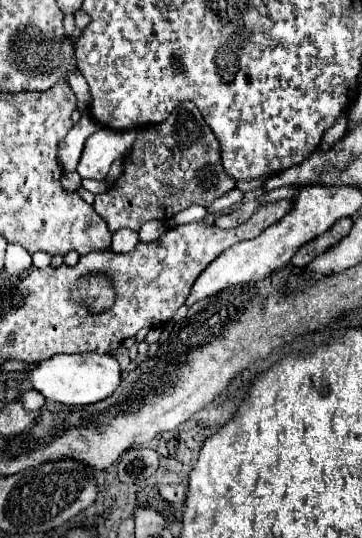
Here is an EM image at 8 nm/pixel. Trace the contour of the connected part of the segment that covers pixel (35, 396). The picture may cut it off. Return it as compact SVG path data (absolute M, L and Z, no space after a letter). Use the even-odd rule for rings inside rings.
M23 391L17 401L27 409L27 411L39 411L39 407L45 405L45 399L39 391Z

